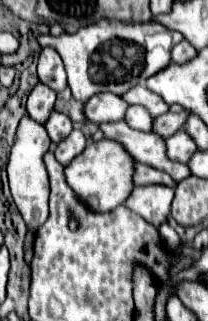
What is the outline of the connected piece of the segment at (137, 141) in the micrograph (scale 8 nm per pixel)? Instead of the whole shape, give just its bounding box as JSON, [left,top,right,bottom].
[100,120,192,183]

